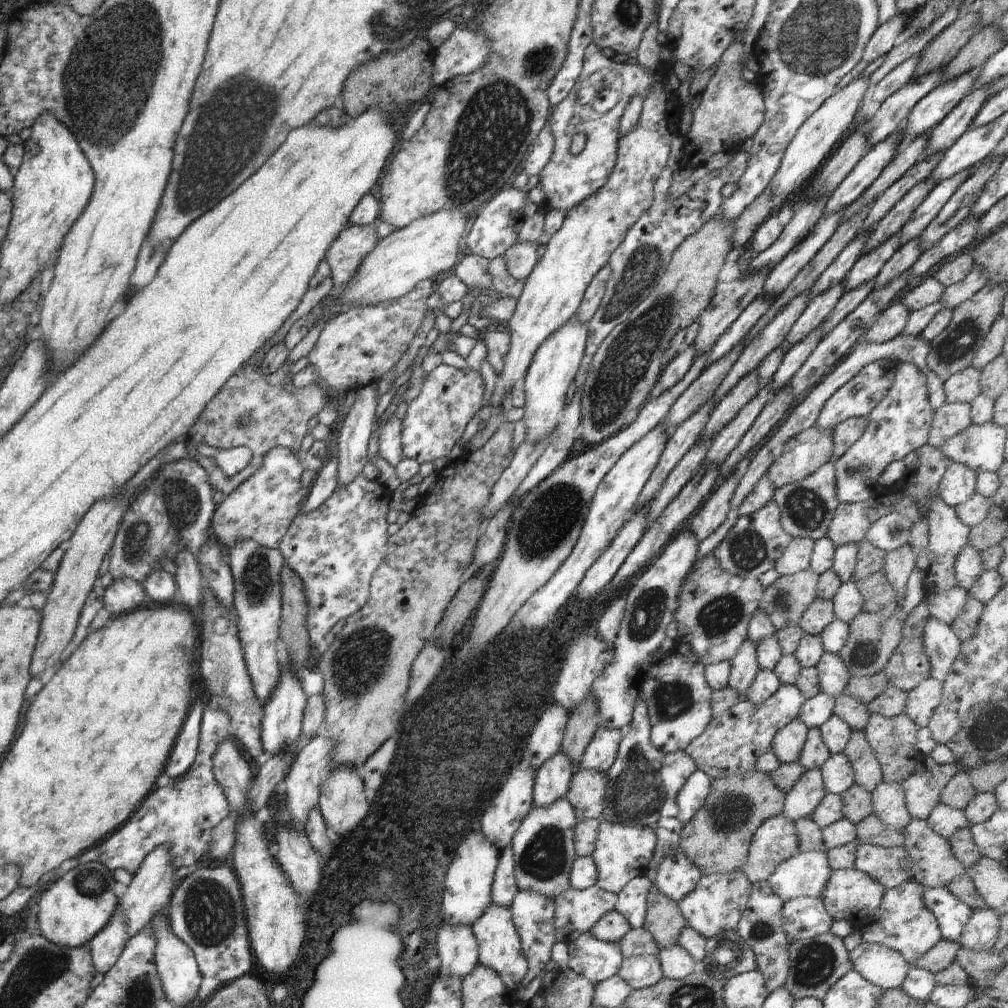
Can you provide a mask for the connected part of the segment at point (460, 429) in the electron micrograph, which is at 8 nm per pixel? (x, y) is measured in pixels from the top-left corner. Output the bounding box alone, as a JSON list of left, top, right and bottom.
[402,364,484,464]

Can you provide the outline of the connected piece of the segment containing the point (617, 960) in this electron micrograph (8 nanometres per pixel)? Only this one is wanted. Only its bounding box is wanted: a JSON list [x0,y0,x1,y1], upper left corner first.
[566,931,625,985]

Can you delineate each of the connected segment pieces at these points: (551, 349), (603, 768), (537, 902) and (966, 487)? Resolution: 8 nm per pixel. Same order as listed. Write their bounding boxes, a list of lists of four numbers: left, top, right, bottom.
[[521,316,588,444],[577,727,622,773],[510,890,556,988],[938,463,977,509]]

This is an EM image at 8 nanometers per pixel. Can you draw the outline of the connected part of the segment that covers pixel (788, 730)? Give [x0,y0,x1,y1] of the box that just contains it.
[770,719,808,763]

